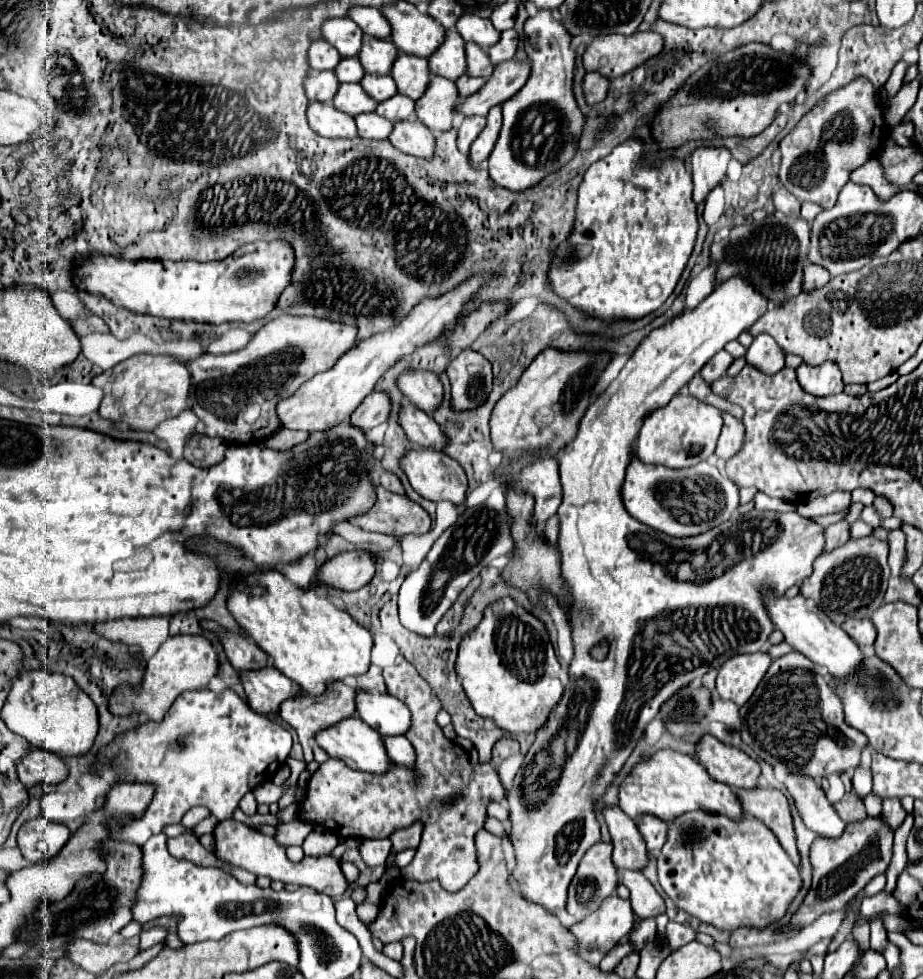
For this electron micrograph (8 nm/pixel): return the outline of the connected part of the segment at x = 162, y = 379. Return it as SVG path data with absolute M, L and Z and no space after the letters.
M138 354L112 370L102 372L96 380L96 386L104 390L104 400L100 404L100 416L126 422L134 430L154 430L162 420L178 416L184 408L188 408L188 390L190 390L190 372L176 356L168 354Z

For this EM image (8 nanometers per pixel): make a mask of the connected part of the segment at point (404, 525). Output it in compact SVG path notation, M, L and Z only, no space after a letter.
M376 486L376 504L366 516L350 520L368 532L380 532L388 536L402 538L406 534L426 534L430 532L432 520L426 516L424 508L414 504L408 496L398 496Z

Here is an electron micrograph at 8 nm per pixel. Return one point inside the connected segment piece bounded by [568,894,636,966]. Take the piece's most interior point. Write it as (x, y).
(601, 931)

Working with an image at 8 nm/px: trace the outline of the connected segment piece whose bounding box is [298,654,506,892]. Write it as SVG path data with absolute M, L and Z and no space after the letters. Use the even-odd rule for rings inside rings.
M398 654L396 662L384 670L384 680L388 694L402 700L412 712L412 726L406 732L406 738L416 750L420 778L414 778L412 770L398 764L380 776L354 772L340 760L330 758L310 776L306 794L298 802L298 818L314 826L324 826L340 838L386 838L394 830L410 826L414 820L422 820L424 832L418 852L424 850L426 858L414 858L402 868L402 876L416 882L440 880L446 890L456 892L478 872L474 834L484 824L486 804L490 800L504 800L506 790L492 764L472 766L466 750L444 738L442 728L436 724L436 716L442 710L440 700L402 654ZM452 794L462 796L452 808L442 808L440 802Z

